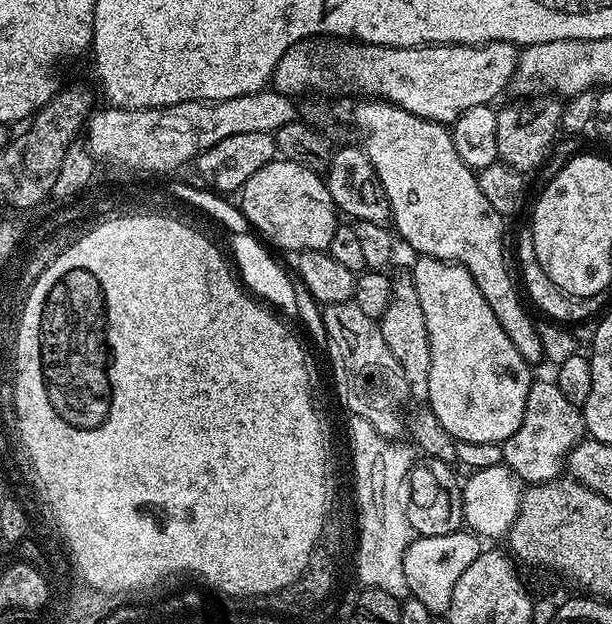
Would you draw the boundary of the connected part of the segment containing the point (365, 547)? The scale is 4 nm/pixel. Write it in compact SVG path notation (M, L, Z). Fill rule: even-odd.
M352 416L349 421L349 443L353 446L351 487L357 490L357 523L361 526L355 548L355 555L361 558L361 565L355 569L355 575L362 579L365 587L383 589L383 593L391 593L396 599L402 600L409 595L407 577L403 574L403 557L415 538L407 517L409 471L415 462L415 451L412 446L404 447L401 441L385 438L363 417Z

